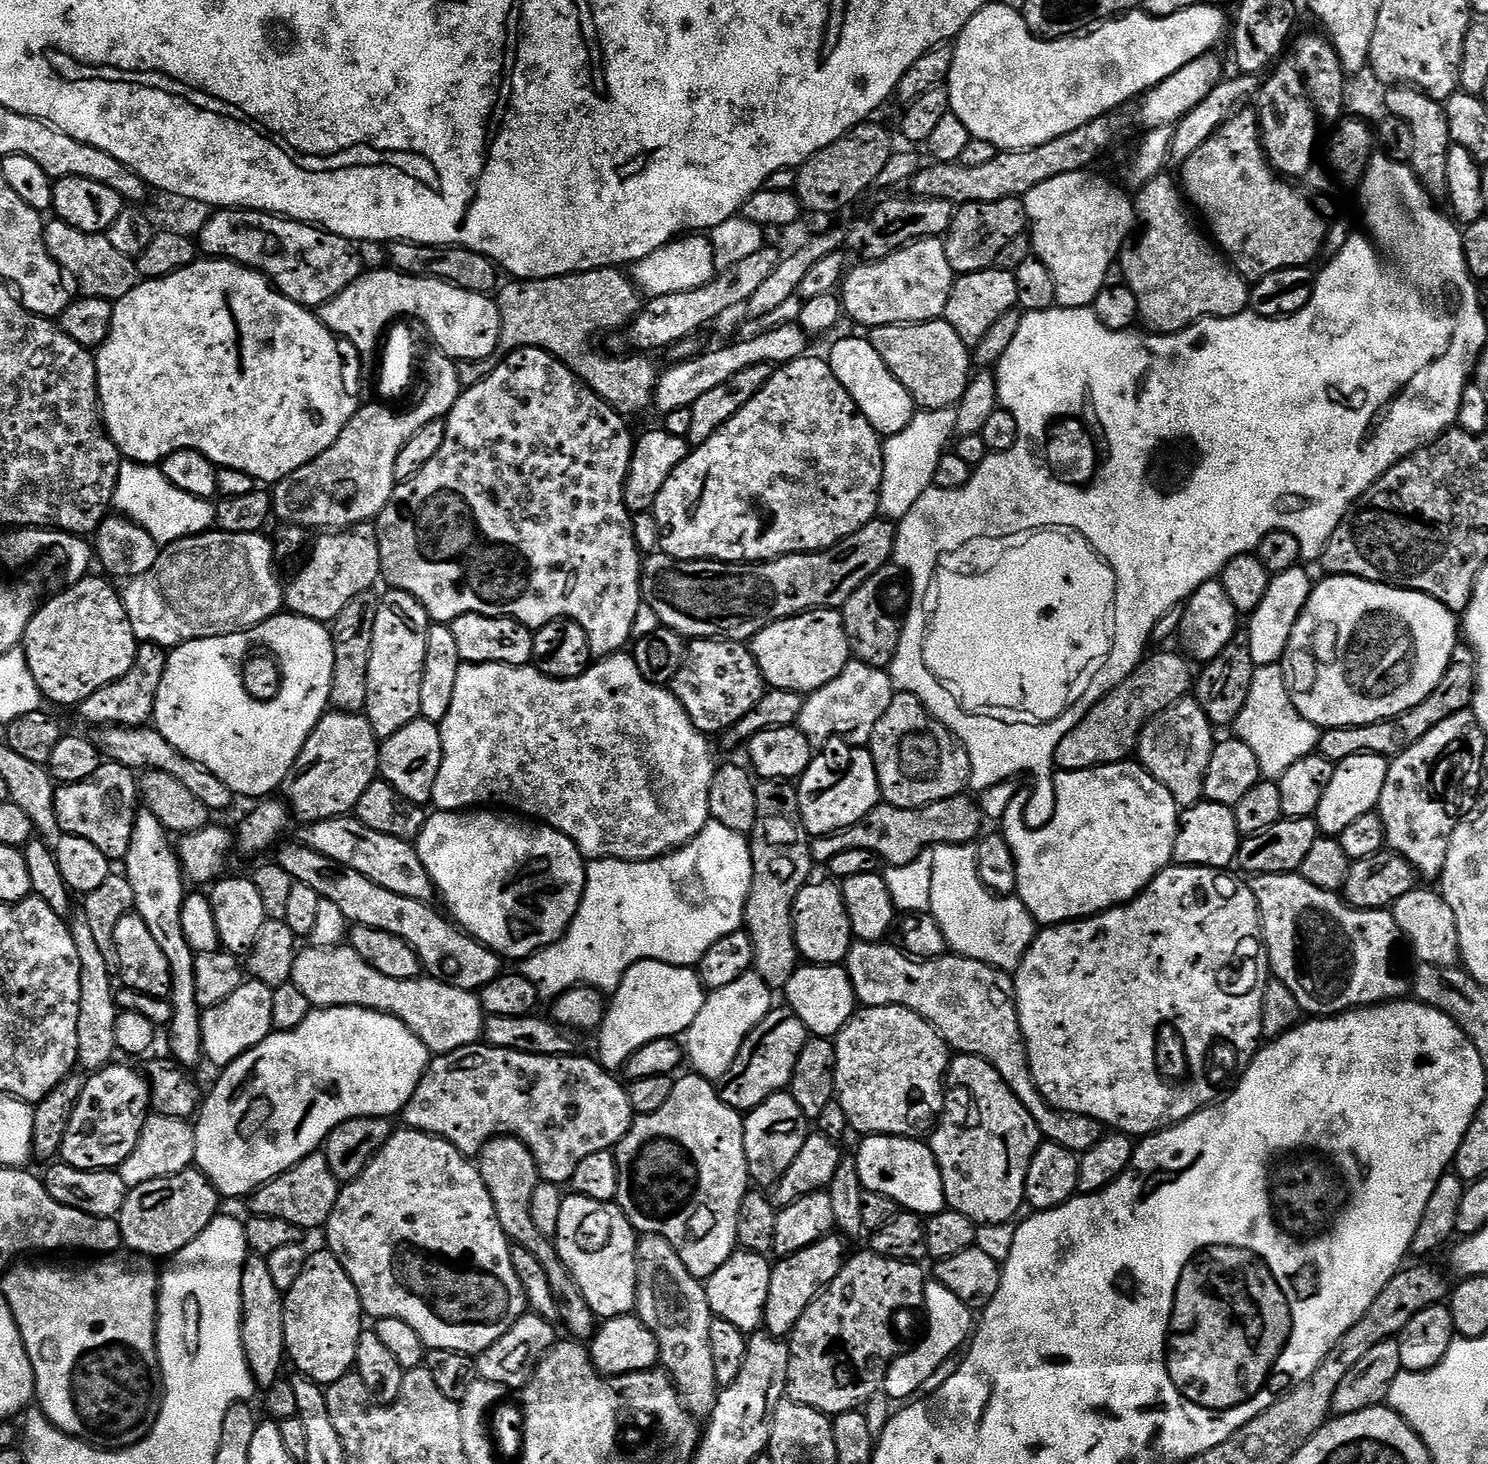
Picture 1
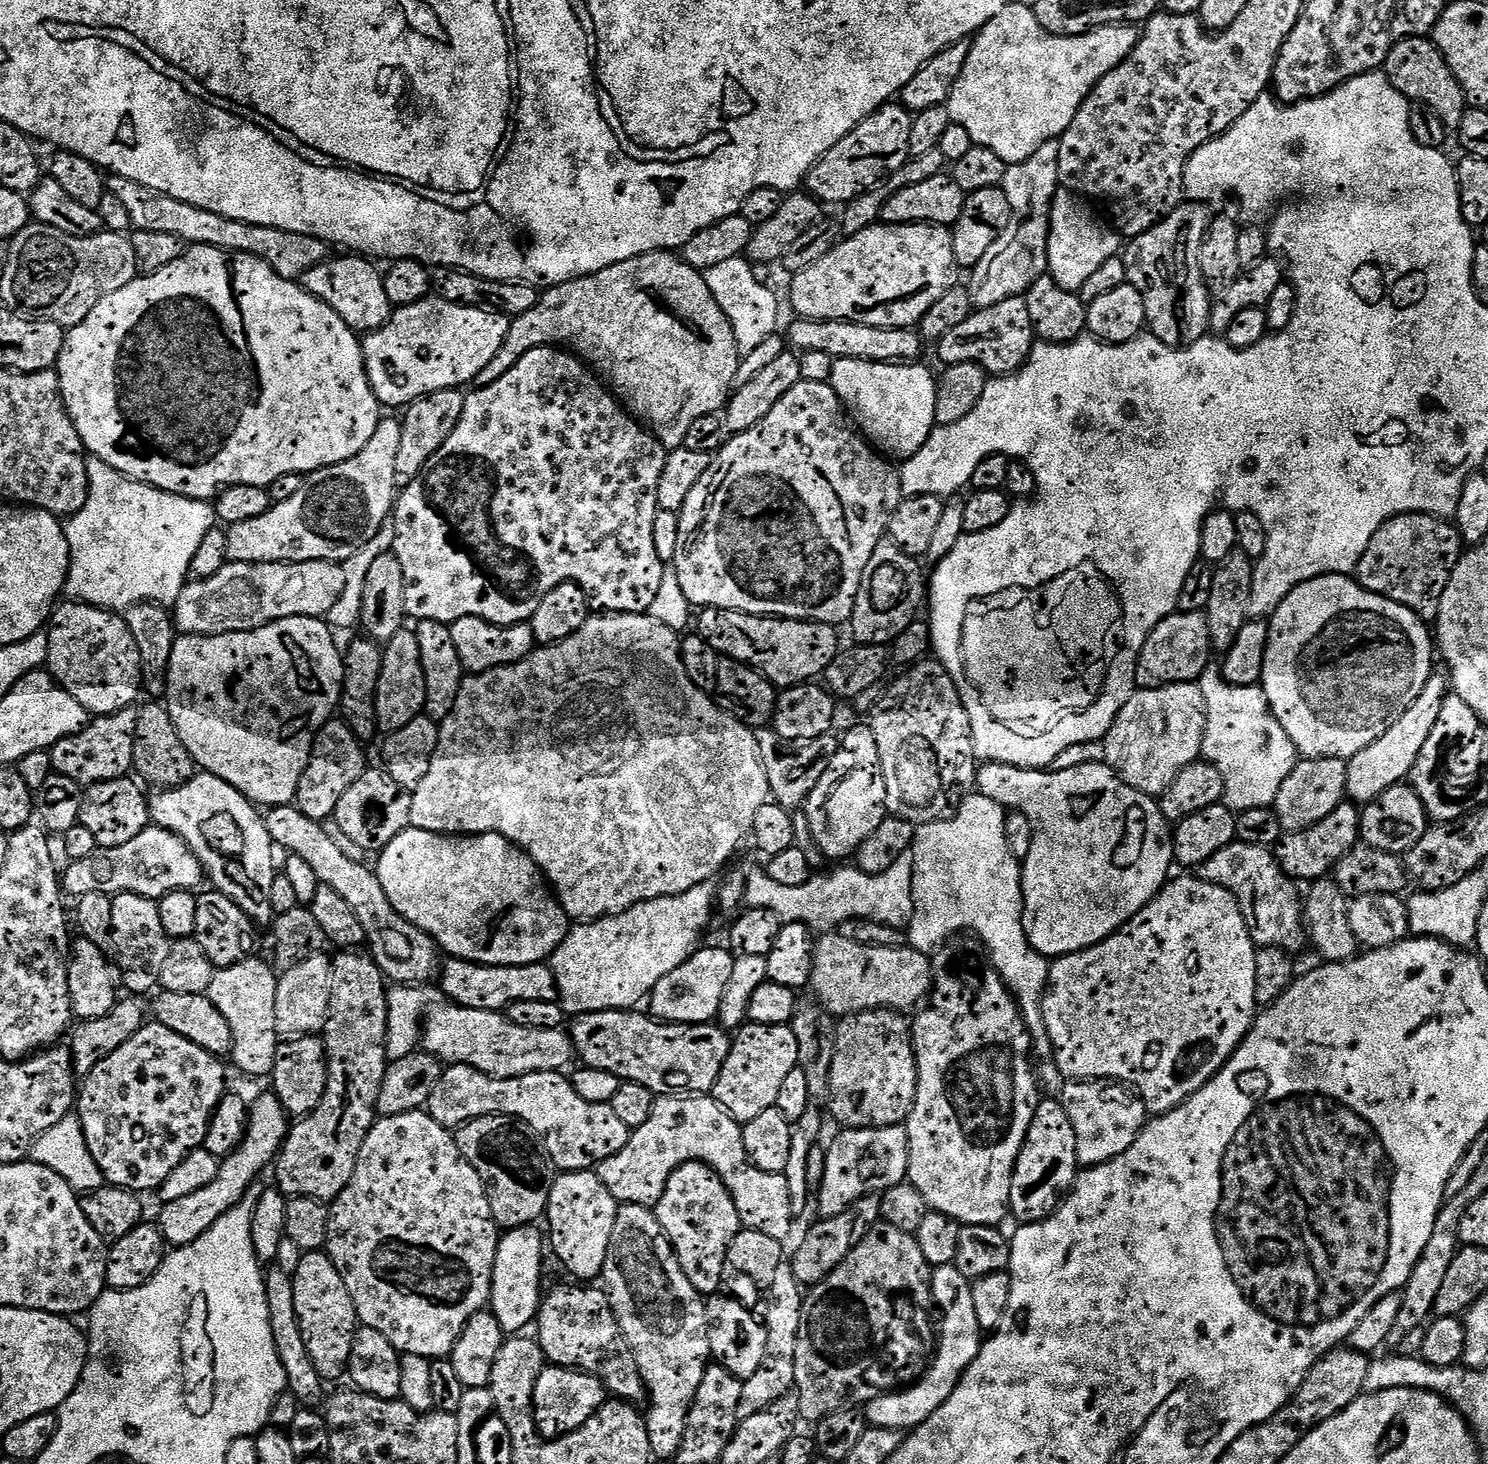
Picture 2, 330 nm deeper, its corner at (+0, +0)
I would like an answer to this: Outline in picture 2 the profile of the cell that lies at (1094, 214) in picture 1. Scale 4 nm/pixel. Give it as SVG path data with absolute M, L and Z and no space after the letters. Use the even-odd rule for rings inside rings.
M1067 190L1057 192L1052 203L1048 235L1048 272L1056 280L1056 284L1068 292L1079 293L1080 288L1086 286L1086 281L1102 267L1102 262L1110 262L1110 258L1114 258L1121 251L1120 233L1095 210L1097 211L1080 193Z

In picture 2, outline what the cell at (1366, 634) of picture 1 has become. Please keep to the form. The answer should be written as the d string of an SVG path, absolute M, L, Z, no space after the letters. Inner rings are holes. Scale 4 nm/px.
M1347 575L1319 576L1313 580L1302 582L1290 595L1281 599L1280 605L1270 617L1270 624L1268 642L1262 648L1262 669L1264 668L1262 687L1282 730L1286 730L1290 742L1294 742L1297 753L1309 760L1334 758L1347 762L1352 759L1354 754L1358 754L1358 750L1366 750L1366 746L1370 746L1370 742L1382 738L1382 734L1386 734L1386 730L1390 730L1390 726L1394 726L1394 722L1398 722L1398 718L1402 718L1402 714L1406 714L1406 710L1410 710L1410 706L1414 706L1418 694L1422 694L1426 682L1434 674L1434 668L1432 668L1434 636L1429 625L1406 606L1393 600L1387 600L1386 597L1373 592L1367 592L1359 582Z

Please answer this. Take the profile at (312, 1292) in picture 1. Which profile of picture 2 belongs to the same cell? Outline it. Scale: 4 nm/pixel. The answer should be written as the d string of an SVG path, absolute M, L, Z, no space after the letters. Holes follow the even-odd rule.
M327 1251L305 1252L302 1262L298 1262L298 1270L292 1281L294 1310L298 1310L298 1322L310 1359L324 1381L332 1382L340 1375L343 1377L348 1370L358 1321L350 1290L346 1290L346 1282L342 1282L342 1274L338 1274Z

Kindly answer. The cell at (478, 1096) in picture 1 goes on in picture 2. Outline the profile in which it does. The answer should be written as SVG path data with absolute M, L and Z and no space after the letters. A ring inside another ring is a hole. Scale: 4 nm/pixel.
M454 1064L445 1067L442 1078L438 1078L438 1086L434 1086L434 1094L430 1094L426 1111L434 1118L434 1122L449 1130L461 1128L463 1124L469 1124L474 1118L483 1116L510 1116L521 1120L547 1144L552 1163L561 1173L587 1172L595 1169L606 1158L618 1154L618 1150L626 1146L630 1129L626 1122L622 1122L622 1118L618 1118L618 1114L614 1114L611 1104L586 1102L586 1098L582 1098L582 1094L574 1090L571 1079L564 1075L563 1071L531 1072L525 1076L511 1076L509 1080L501 1080L465 1064Z

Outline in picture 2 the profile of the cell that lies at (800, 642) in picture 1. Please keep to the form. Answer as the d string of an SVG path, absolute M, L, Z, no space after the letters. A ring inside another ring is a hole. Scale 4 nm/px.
M721 608L703 609L699 613L698 624L699 620L699 636L710 642L710 646L714 646L717 654L729 660L737 660L739 664L749 664L777 686L803 684L819 677L842 648L839 638L836 637L837 629L833 625L816 624L812 620L781 620L775 616L748 616L745 612Z

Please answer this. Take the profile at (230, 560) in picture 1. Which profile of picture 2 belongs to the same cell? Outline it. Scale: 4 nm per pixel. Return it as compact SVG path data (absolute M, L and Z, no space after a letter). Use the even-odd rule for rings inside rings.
M311 560L297 564L226 563L210 578L189 579L174 605L177 633L221 636L249 632L291 616L324 618L342 595L345 575L339 563Z

